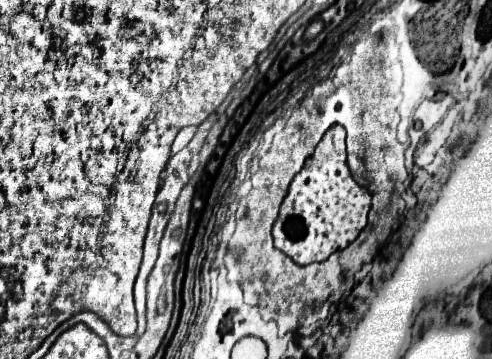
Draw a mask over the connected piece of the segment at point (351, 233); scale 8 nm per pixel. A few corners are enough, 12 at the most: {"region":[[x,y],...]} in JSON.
{"region":[[328,129],[290,183],[274,245],[326,261],[368,223],[372,195]]}

